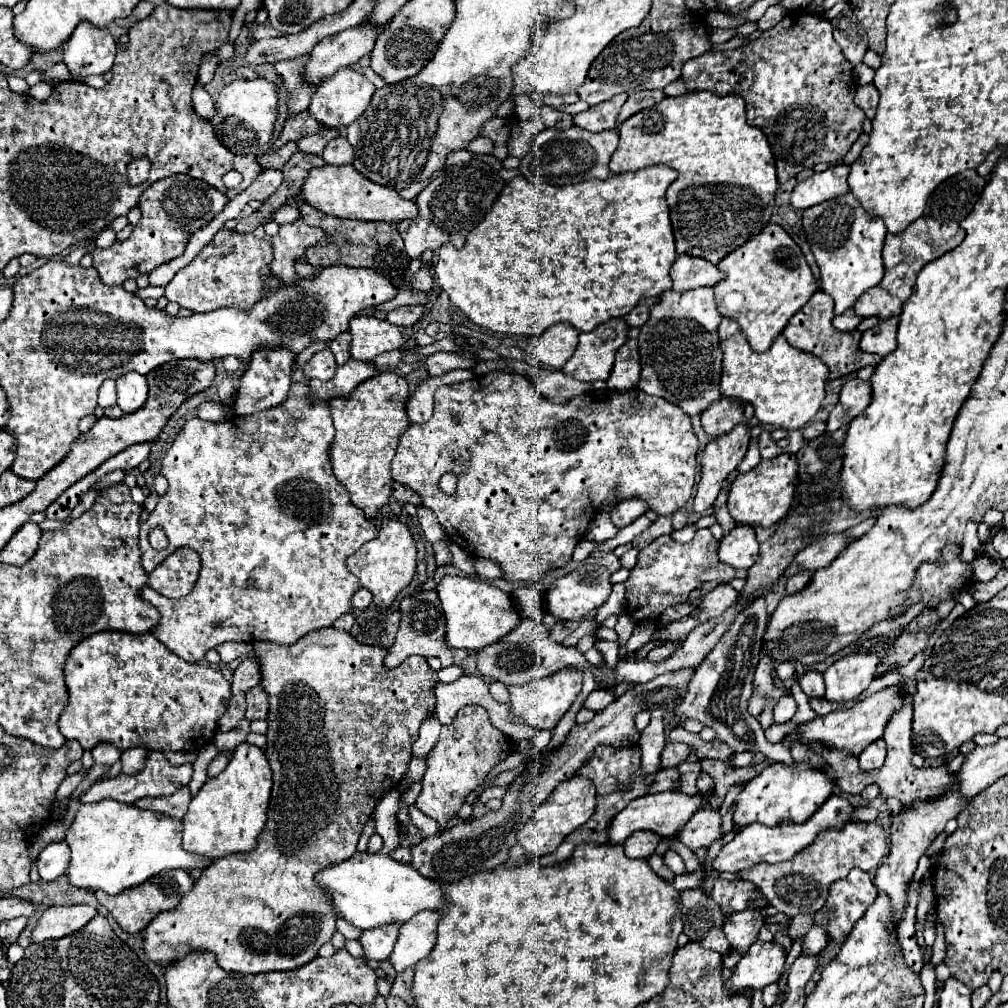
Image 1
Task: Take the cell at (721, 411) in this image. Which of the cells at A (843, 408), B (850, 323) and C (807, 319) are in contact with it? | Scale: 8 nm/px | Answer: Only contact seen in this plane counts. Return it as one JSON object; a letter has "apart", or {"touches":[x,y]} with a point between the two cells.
{"A":"apart","B":"apart","C":"apart"}

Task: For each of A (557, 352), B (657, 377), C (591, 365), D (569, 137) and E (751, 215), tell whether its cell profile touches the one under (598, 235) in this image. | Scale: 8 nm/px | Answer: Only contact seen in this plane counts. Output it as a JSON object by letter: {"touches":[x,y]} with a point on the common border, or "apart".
{"A":{"touches":[556,324]},"B":{"touches":[664,292]},"C":{"touches":[601,323]},"D":{"touches":[564,184]},"E":{"touches":[664,194]}}

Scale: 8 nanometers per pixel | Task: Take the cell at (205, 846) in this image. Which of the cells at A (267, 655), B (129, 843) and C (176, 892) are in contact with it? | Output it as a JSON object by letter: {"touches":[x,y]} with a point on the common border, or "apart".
{"A":{"touches":[266,812]},"B":{"touches":[186,850]},"C":"apart"}

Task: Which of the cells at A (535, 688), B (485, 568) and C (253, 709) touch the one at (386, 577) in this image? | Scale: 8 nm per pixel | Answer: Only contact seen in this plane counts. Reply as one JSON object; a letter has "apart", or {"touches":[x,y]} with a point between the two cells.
{"A":"apart","B":"apart","C":"apart"}

